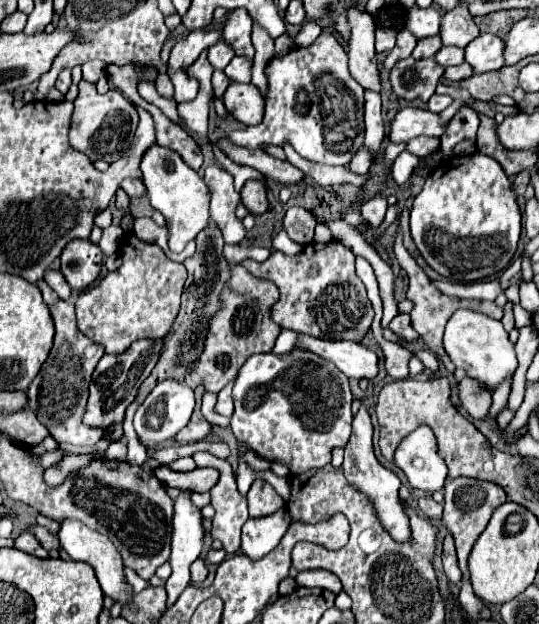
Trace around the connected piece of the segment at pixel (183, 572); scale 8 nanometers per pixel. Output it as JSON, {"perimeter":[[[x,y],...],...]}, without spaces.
{"perimeter":[[[181,491],[175,501],[173,515],[173,543],[171,543],[171,567],[173,573],[165,583],[167,607],[179,599],[183,589],[189,585],[189,567],[201,555],[205,541],[205,527],[201,509],[189,499],[193,491]]]}

